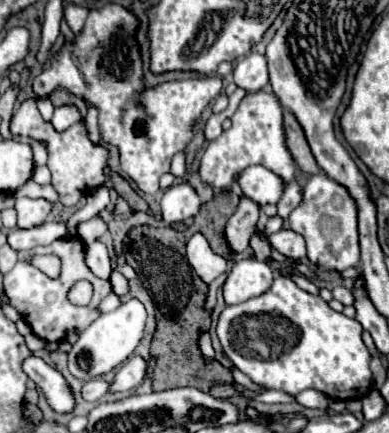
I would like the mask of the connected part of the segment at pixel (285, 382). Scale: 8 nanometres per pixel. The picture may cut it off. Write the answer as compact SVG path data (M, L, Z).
M275 277L269 291L259 297L251 297L237 305L227 305L217 321L217 337L227 357L241 369L253 383L265 389L277 389L295 395L303 389L317 389L331 399L361 399L373 383L369 373L369 353L361 339L361 325L343 313L333 311L319 295L311 295L299 289L289 277Z

